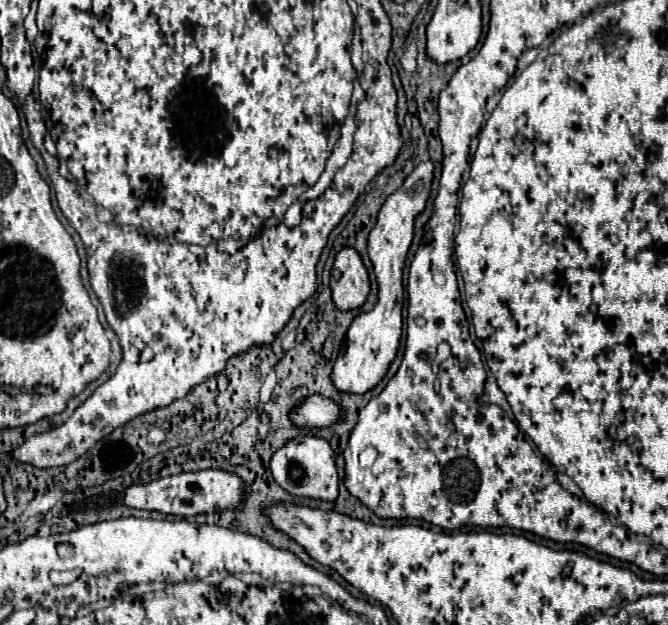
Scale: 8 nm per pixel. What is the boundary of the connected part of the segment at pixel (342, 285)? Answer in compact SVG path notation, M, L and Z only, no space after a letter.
M344 247L334 261L330 289L340 311L352 311L366 303L370 293L368 271L356 249Z

